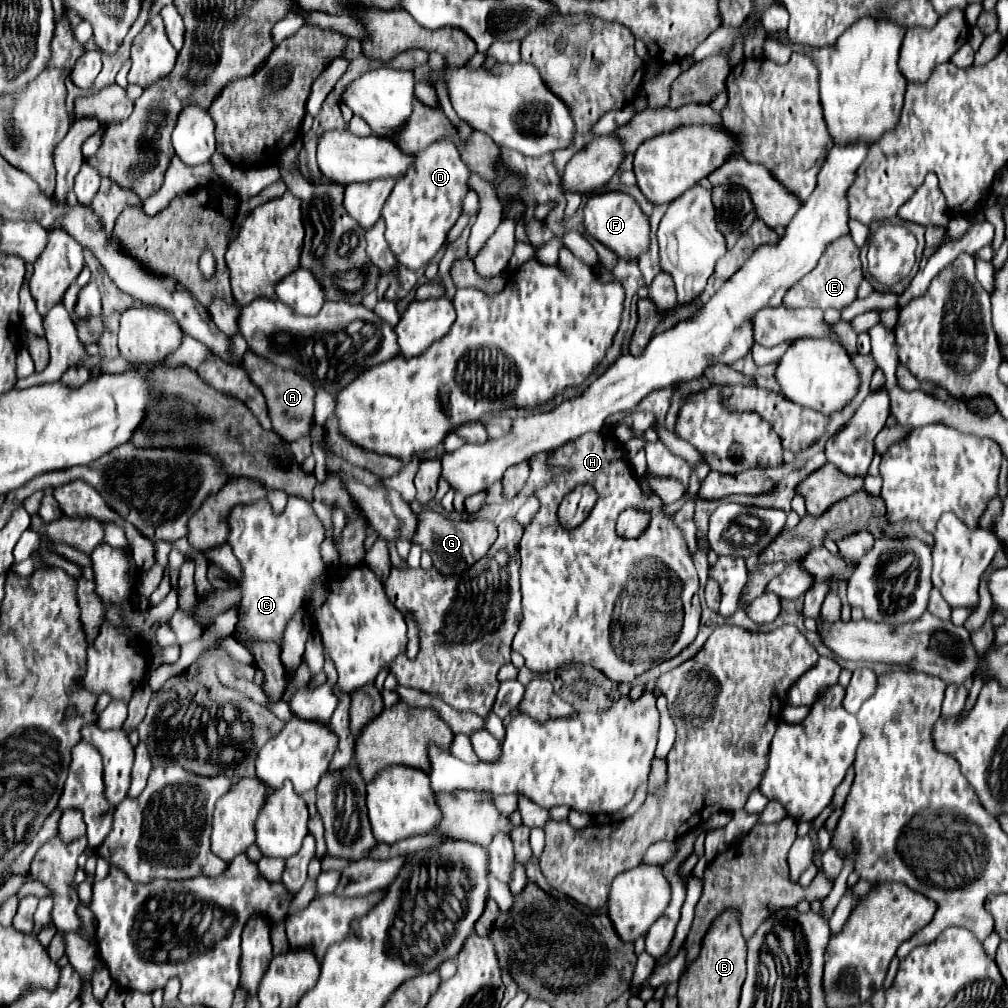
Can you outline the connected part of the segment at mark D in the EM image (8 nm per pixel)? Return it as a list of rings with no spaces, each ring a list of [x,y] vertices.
[[[452,140],[436,142],[414,156],[410,172],[396,182],[382,210],[386,240],[400,264],[410,270],[420,270],[444,246],[448,230],[460,216],[460,204],[468,192],[468,176],[470,170],[462,162]]]

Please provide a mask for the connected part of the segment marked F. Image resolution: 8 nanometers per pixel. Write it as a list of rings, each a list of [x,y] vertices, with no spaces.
[[[604,192],[590,196],[584,204],[584,228],[590,236],[614,250],[620,258],[638,258],[648,250],[648,218],[642,214],[636,200],[626,192]]]

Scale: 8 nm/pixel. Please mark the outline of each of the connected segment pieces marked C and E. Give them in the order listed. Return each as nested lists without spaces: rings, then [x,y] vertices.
[[[298,496],[288,498],[288,506],[280,516],[272,514],[266,500],[236,506],[230,514],[228,544],[244,570],[240,582],[242,612],[238,624],[246,626],[252,638],[274,640],[280,644],[290,616],[296,610],[308,610],[322,636],[324,652],[336,664],[338,688],[342,692],[352,692],[372,682],[382,666],[390,666],[390,662],[406,650],[406,622],[390,604],[382,582],[366,564],[350,570],[344,580],[336,578],[336,582],[316,584],[316,578],[326,574],[320,558],[322,540],[322,522],[310,504]]]
[[[850,236],[838,238],[834,244],[830,244],[824,252],[824,256],[820,258],[818,266],[806,274],[802,280],[798,280],[784,296],[784,306],[788,308],[836,308],[842,310],[848,304],[852,304],[856,300],[856,290],[858,284],[862,282],[864,274],[862,274],[862,264],[860,264],[860,250],[858,246],[852,242]]]

